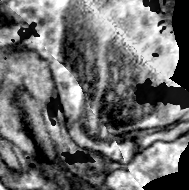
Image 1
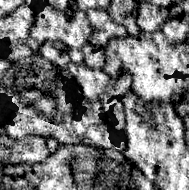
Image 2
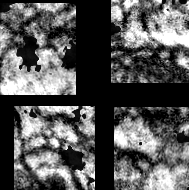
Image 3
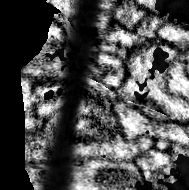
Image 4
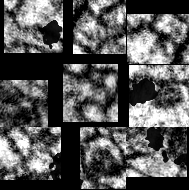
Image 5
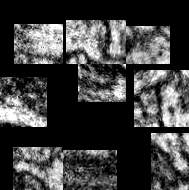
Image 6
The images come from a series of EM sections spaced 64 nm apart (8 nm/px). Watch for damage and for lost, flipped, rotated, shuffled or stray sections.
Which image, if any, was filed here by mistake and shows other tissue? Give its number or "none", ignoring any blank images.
1

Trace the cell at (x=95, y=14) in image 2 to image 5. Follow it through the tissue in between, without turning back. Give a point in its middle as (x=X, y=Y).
(x=91, y=32)

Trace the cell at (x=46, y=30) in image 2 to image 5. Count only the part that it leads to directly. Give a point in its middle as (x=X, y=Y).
(x=140, y=47)

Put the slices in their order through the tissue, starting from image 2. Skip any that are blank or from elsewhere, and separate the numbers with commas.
2, 6, 3, 4, 5

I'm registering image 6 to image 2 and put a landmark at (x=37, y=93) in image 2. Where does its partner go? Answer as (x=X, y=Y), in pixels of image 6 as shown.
(x=40, y=89)

